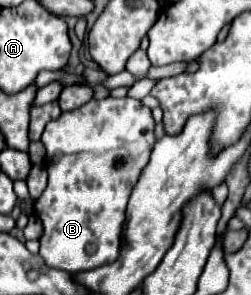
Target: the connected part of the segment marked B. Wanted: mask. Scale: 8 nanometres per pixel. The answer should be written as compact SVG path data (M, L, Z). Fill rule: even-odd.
M105 97L101 101L91 99L87 105L61 113L57 119L49 121L41 141L47 147L49 183L43 195L35 201L35 213L45 229L43 237L39 239L39 255L43 257L47 267L61 269L73 275L113 263L119 257L129 195L145 165L149 163L149 155L157 141L151 109L133 97Z

